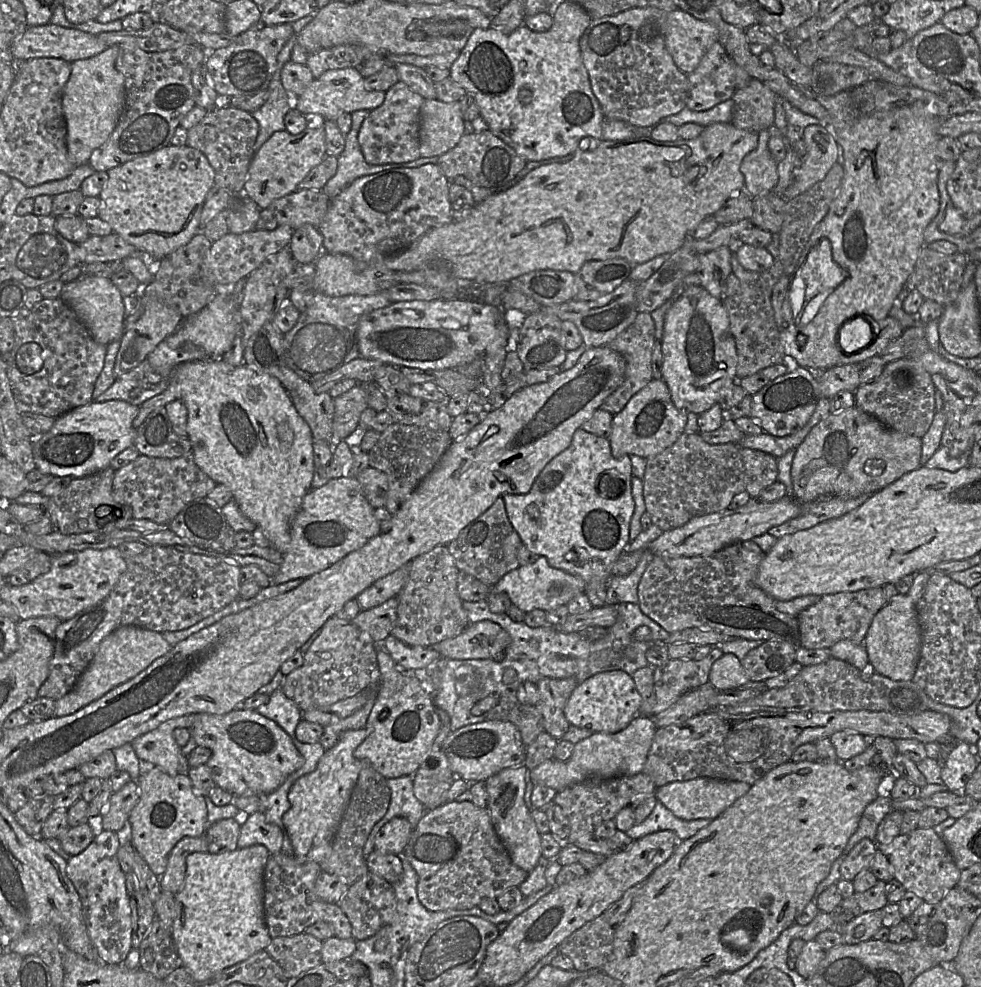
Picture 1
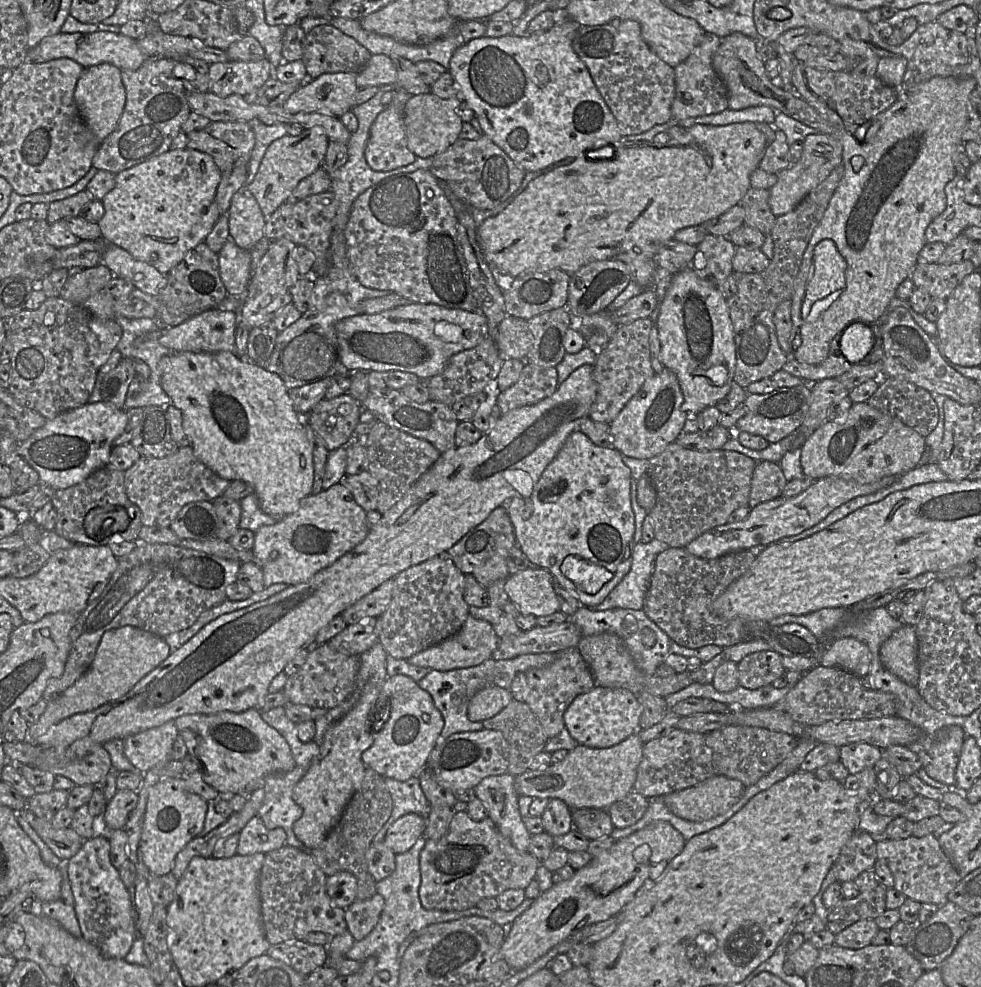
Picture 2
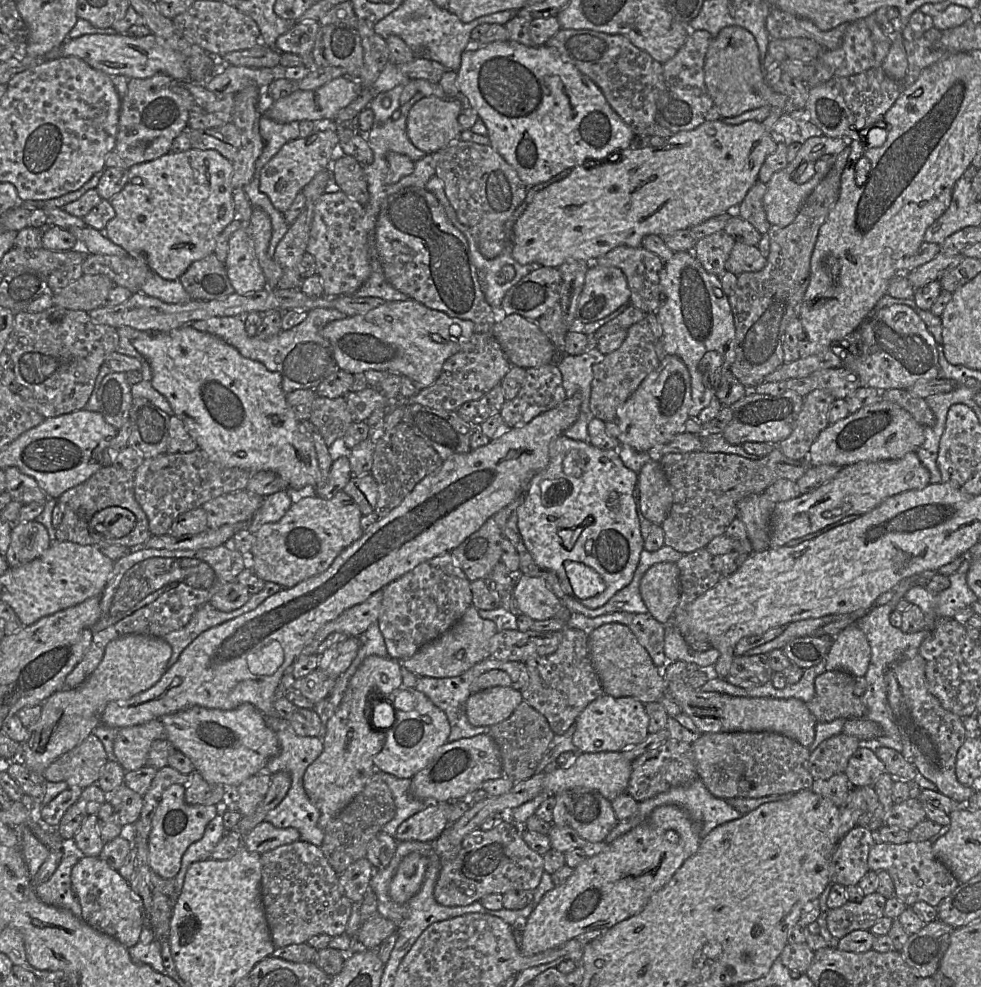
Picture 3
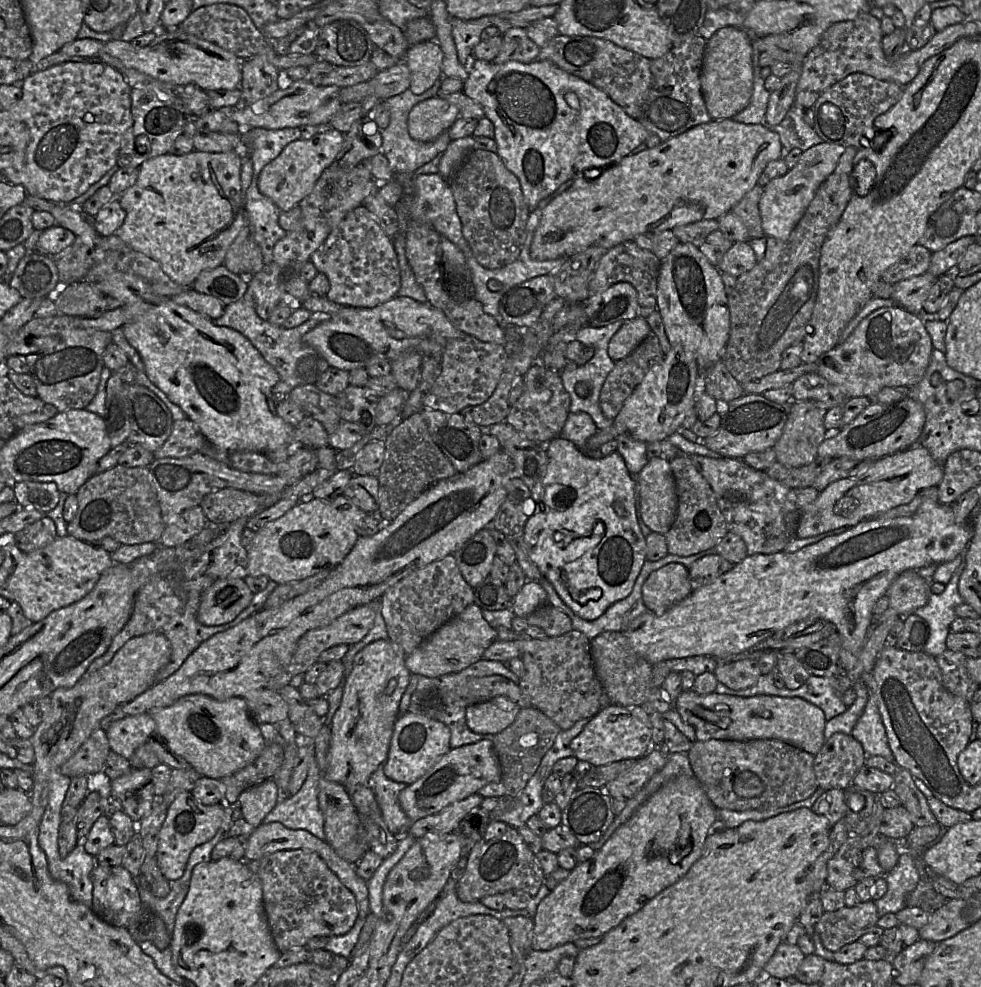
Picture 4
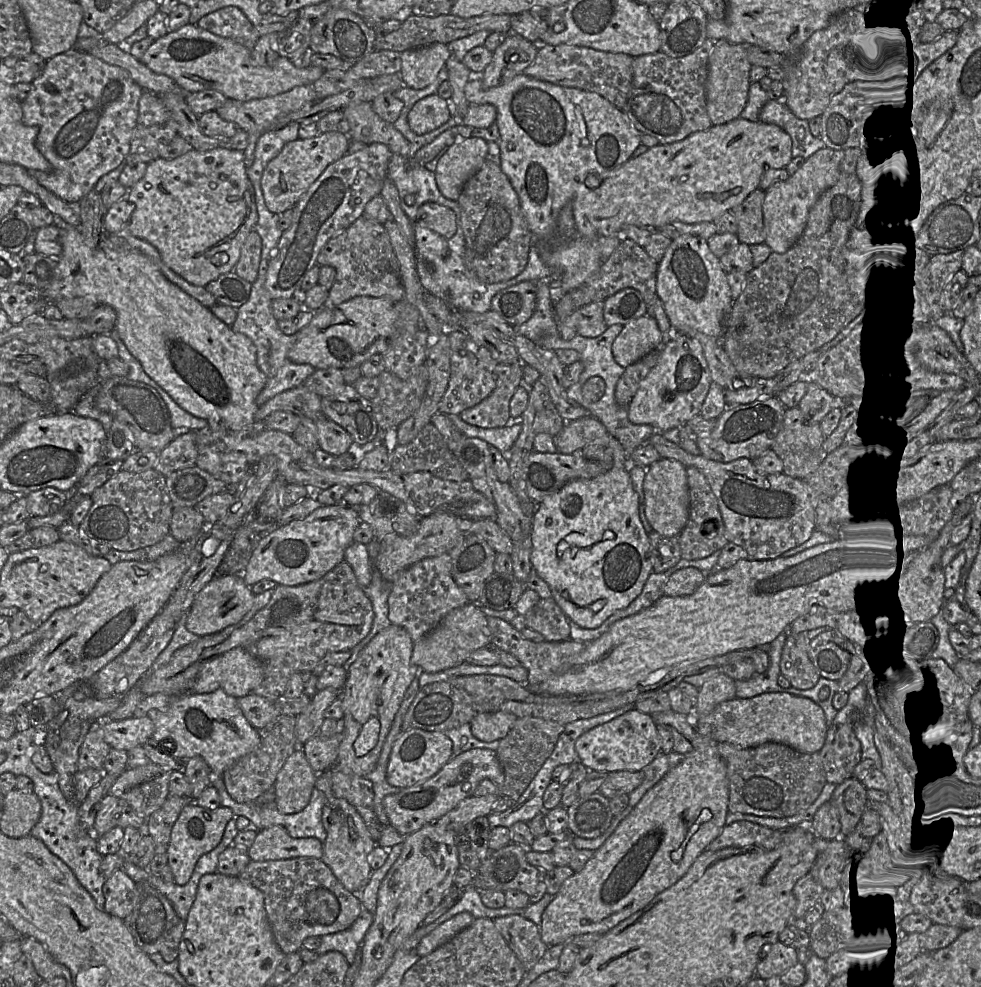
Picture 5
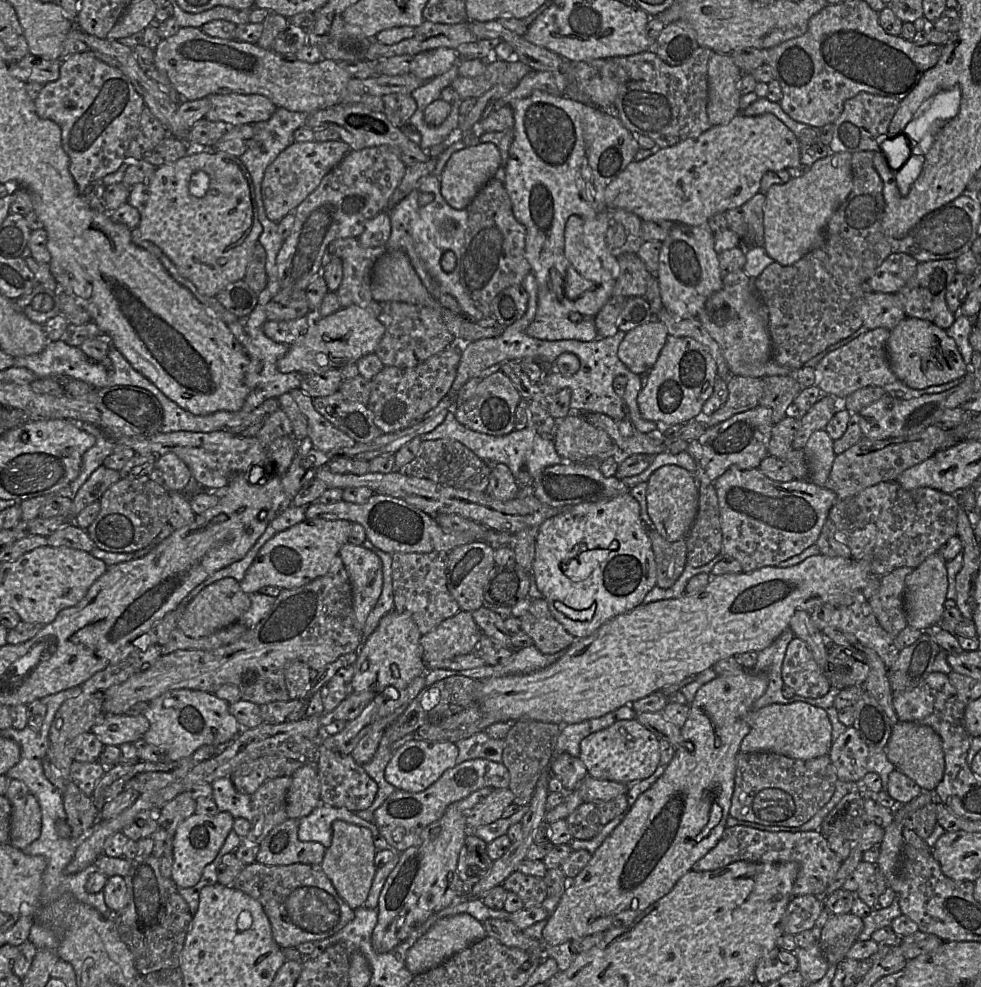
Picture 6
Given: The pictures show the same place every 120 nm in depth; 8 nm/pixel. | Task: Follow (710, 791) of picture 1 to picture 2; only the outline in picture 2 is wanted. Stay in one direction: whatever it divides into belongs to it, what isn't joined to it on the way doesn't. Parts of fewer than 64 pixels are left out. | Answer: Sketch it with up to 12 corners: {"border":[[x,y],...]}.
{"border":[[715,775],[663,797],[677,817],[727,812],[745,788]]}

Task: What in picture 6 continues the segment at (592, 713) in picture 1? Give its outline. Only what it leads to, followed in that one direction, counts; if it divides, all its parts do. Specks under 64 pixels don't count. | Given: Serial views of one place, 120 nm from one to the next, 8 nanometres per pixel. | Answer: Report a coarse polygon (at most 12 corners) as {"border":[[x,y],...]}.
{"border":[[635,718],[585,737],[588,775],[632,785],[660,765]]}

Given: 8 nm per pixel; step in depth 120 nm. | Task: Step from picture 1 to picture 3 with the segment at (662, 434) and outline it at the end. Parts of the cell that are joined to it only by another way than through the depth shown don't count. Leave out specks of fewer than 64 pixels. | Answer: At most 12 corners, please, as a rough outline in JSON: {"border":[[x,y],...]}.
{"border":[[667,355],[605,422],[648,452],[685,432],[691,378]]}

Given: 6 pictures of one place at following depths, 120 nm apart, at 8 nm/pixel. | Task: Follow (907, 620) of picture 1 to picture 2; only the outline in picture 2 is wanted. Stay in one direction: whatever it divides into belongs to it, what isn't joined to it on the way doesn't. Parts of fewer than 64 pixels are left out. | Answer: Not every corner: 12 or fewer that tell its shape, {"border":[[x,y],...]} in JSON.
{"border":[[902,625],[880,648],[882,665],[917,686],[915,627]]}

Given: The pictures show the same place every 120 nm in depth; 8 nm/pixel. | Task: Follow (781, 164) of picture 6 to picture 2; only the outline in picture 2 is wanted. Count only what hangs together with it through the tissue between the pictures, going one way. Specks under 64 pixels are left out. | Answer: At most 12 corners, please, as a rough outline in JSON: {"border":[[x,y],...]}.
{"border":[[755,123],[622,140],[477,227],[516,277],[654,258],[741,202]]}

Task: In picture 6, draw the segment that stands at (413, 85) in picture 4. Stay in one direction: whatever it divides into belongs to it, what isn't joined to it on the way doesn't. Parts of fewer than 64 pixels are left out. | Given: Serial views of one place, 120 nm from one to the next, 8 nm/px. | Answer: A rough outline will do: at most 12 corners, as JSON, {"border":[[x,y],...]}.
{"border":[[439,47],[412,56],[409,73],[429,81],[458,61]]}

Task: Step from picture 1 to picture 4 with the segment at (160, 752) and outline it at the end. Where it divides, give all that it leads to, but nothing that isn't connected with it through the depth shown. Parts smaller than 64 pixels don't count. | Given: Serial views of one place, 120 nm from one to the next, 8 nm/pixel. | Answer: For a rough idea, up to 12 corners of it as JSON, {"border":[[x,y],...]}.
{"border":[[149,713],[112,723],[110,749],[126,759],[150,739],[157,724]]}

